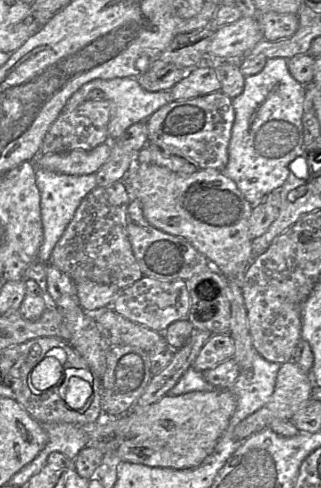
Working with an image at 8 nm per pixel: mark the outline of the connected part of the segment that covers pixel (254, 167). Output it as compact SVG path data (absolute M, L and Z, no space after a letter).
M284 58L267 59L261 72L245 77L243 92L232 99L235 119L228 147L228 163L222 171L233 180L252 208L258 207L264 197L278 192L290 173L290 164L304 154L303 123L305 112L305 87L296 81Z

